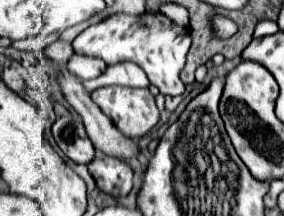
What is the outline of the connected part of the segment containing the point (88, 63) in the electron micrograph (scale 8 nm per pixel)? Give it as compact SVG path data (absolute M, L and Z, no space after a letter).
M73 54L67 62L67 70L71 74L77 74L79 80L89 80L89 78L97 78L99 74L103 74L107 68L107 64L101 58L93 58L93 56L83 56L83 54Z

